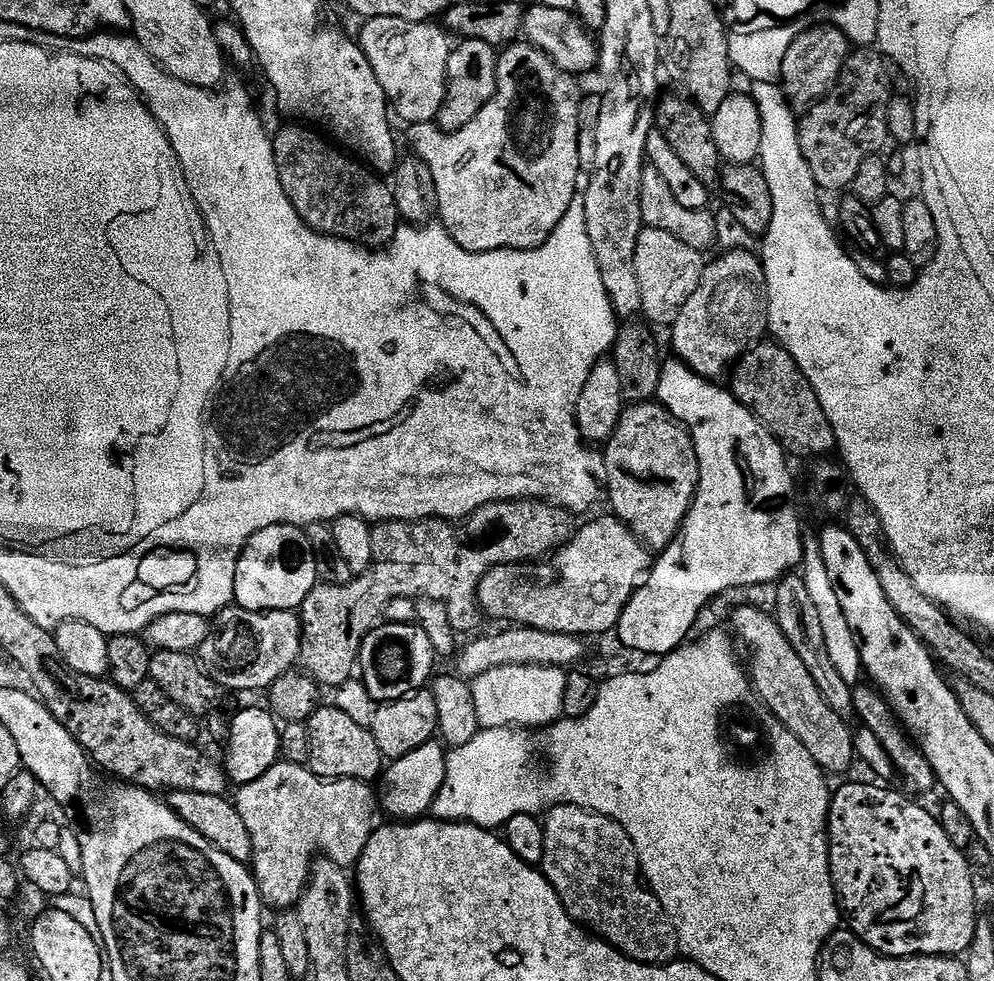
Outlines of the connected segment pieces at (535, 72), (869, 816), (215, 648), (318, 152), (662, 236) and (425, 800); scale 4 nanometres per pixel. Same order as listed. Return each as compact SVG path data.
M513 42L499 53L496 62L496 93L494 98L466 126L462 126L453 132L445 132L439 123L414 124L407 129L408 140L412 143L411 151L417 160L426 162L430 166L430 174L434 174L434 190L438 190L438 213L439 223L443 224L444 229L462 246L467 252L493 252L509 248L510 250L530 250L542 246L550 238L550 234L562 222L570 202L578 195L576 183L582 180L580 170L580 159L578 158L578 138L580 137L580 88L577 77L570 75L569 72L562 71L551 58L542 50L538 50L534 45L527 42Z
M844 782L840 789L833 791L828 805L828 853L830 854L830 874L836 887L836 898L847 927L863 944L884 956L951 956L959 957L967 953L972 945L974 930L978 919L978 905L974 898L974 886L970 883L970 866L963 851L946 838L939 819L932 816L920 804L907 800L900 792L892 792L891 787L878 789L873 786Z
M229 606L217 612L211 632L198 649L204 671L221 689L232 692L267 690L276 679L297 667L302 646L302 626L295 611L255 612Z
M308 126L292 127L296 128L284 128L280 133L275 133L272 136L272 145L274 146L274 162L278 166L278 178L282 178L282 190L286 190L286 198L290 198L294 210L298 210L301 218L314 231L321 232L324 236L333 236L339 240L353 242L361 240L364 243L361 245L372 250L380 250L391 244L396 236L397 228L402 224L398 206L394 206L394 194L391 187L385 181L383 184L380 181L383 179L359 159L353 158L335 143L327 144L319 136L321 135L319 131Z
M641 227L634 250L634 271L638 274L638 290L642 290L640 311L649 325L671 326L678 314L690 302L690 294L698 290L706 267L705 257L698 250L686 246L666 230Z
M436 738L427 740L425 744L418 746L418 750L410 750L410 754L391 761L378 780L379 807L383 811L385 808L392 815L389 817L396 822L411 822L427 817L432 811L438 790L442 790L447 761L445 745Z

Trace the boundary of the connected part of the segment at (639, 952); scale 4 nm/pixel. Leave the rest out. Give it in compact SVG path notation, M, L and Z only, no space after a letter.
M556 804L547 809L542 823L545 850L538 867L550 886L554 886L571 920L617 948L622 955L643 964L670 964L681 955L678 930L674 930L674 922L670 922L662 902L646 887L634 842L618 822L573 804Z

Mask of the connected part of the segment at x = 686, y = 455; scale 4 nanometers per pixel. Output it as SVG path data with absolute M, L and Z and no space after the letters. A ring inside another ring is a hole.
M659 402L645 403L629 403L623 413L618 418L618 424L614 430L612 437L603 445L602 455L604 458L604 474L603 479L606 481L606 500L612 503L611 511L616 517L624 523L635 536L644 543L649 553L659 554L666 550L666 546L670 546L670 542L674 542L674 538L680 533L680 528L684 524L686 514L692 505L692 499L696 496L696 487L700 481L700 467L698 466L698 454L694 450L694 442L692 435L684 428L684 426L675 420L673 416L659 404Z

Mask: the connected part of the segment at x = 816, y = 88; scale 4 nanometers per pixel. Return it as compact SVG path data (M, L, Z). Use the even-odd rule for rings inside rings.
M815 26L800 32L785 52L779 78L779 83L793 109L807 110L823 100L835 86L849 55L850 41L842 30L831 26Z

